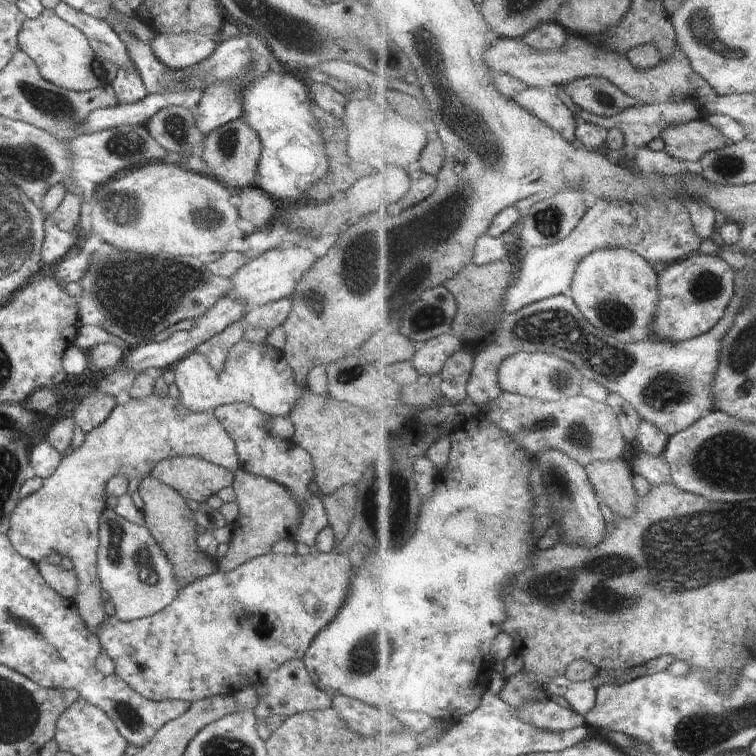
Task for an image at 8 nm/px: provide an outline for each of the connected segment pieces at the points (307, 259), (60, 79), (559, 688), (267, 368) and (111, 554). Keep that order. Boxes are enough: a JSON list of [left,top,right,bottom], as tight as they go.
[[228,245,317,312],[17,9,108,92],[549,677,599,716],[173,336,303,417],[97,505,179,622]]

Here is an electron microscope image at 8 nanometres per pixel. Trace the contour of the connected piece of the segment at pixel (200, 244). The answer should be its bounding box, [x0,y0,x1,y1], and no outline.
[79,162,245,257]

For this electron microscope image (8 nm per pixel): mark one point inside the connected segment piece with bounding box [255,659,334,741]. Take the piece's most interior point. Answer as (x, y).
(290, 690)

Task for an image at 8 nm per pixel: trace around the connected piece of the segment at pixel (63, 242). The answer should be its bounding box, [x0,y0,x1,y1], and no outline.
[41,219,76,264]

